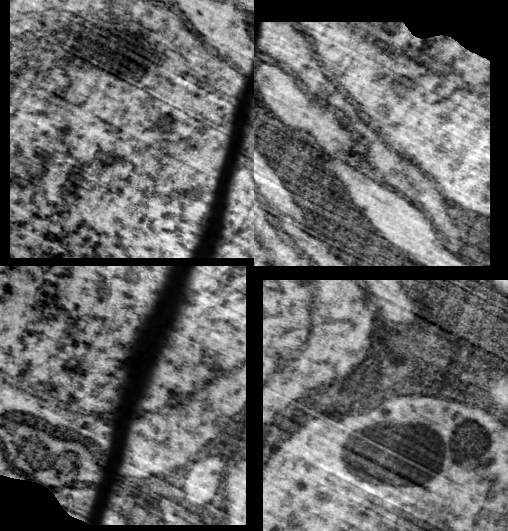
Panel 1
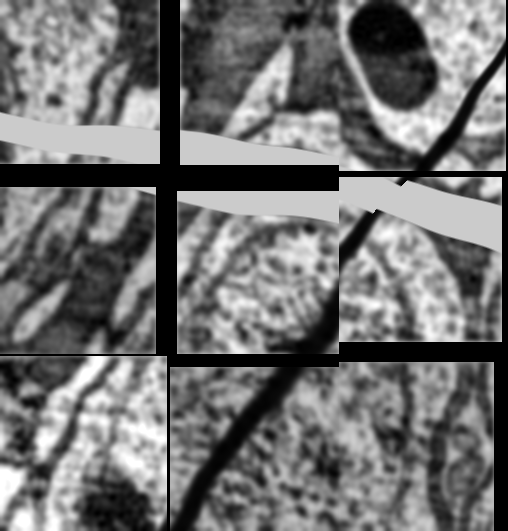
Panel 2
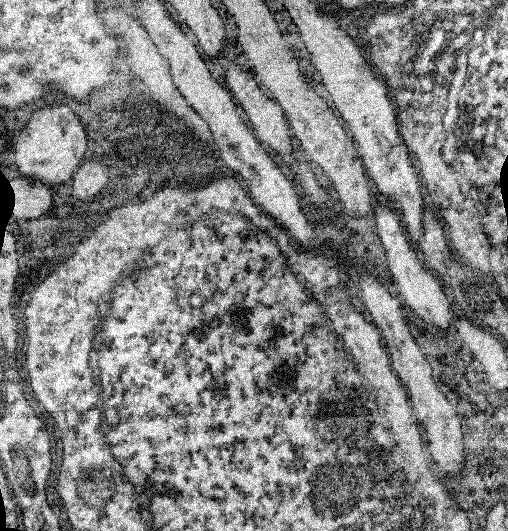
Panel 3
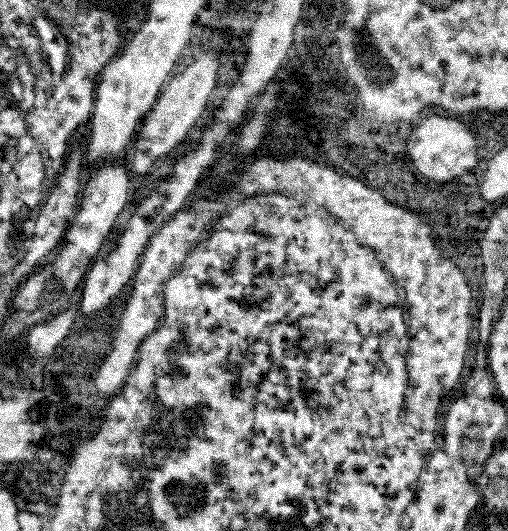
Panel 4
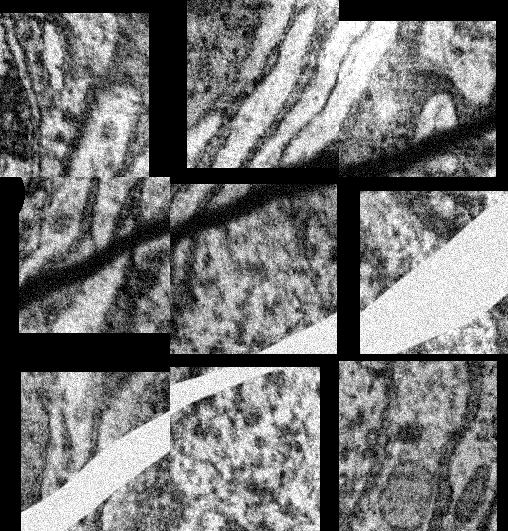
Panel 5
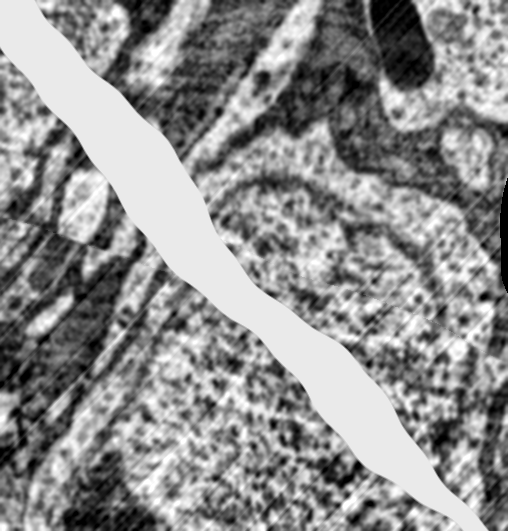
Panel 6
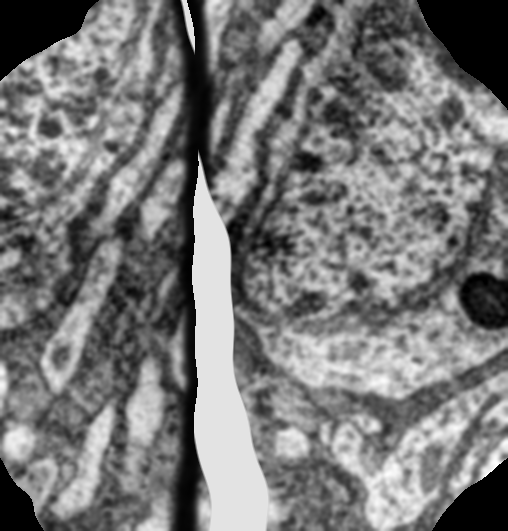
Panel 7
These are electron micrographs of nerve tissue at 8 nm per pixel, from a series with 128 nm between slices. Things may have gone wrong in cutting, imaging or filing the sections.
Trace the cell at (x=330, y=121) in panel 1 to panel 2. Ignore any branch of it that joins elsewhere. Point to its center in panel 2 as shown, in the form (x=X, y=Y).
(x=40, y=311)

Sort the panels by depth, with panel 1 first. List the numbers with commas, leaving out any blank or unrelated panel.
1, 2, 6, 4, 3, 5, 7

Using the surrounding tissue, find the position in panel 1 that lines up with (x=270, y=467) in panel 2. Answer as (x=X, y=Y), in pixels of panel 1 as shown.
(x=97, y=248)

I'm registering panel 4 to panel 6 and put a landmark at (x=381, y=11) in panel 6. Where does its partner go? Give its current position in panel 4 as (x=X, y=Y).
(x=348, y=35)

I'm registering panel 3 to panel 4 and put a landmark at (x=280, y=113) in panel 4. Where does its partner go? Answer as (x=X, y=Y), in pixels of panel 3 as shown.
(x=211, y=124)

